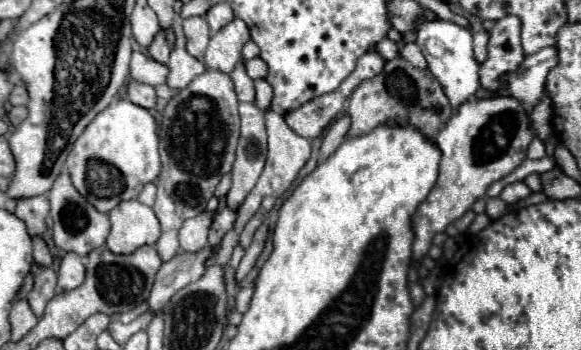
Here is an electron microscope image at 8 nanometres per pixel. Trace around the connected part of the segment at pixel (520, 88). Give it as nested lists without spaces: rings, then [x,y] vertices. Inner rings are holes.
[[[543,48],[525,58],[523,66],[517,72],[507,74],[503,80],[509,84],[509,94],[519,100],[525,112],[531,116],[533,108],[541,102],[545,90],[545,78],[555,66],[557,54],[555,48]]]

